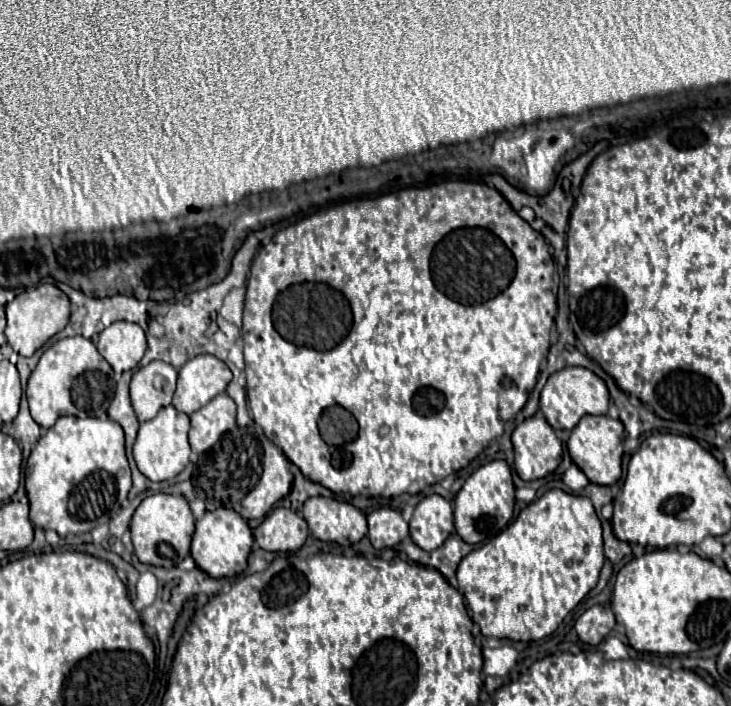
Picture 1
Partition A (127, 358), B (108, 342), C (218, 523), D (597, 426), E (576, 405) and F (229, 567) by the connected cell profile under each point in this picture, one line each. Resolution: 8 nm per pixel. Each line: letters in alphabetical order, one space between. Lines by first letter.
A B
C F
D
E

